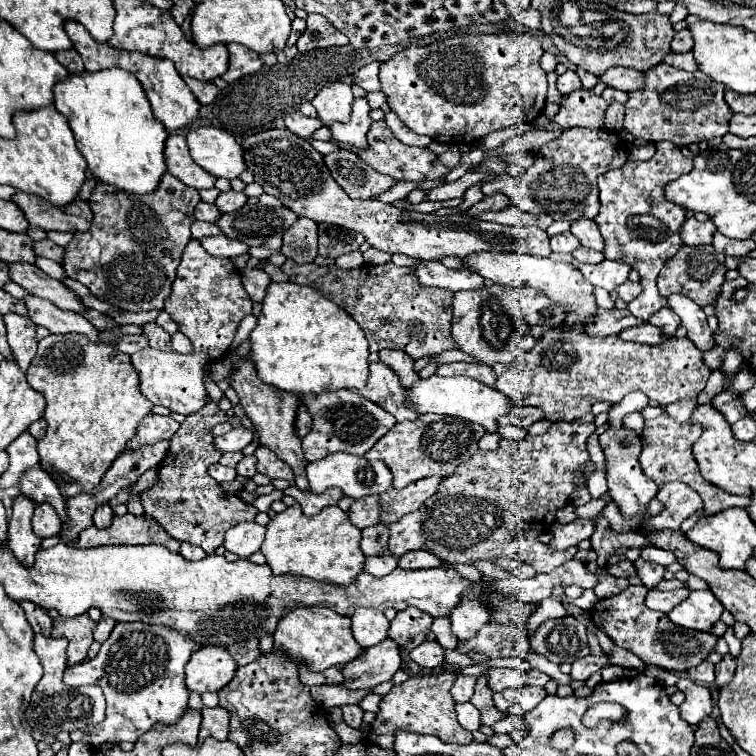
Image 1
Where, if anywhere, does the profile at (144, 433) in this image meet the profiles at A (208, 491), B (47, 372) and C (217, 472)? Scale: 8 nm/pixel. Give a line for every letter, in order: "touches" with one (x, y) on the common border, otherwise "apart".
A: touches (174, 432)
B: touches (135, 430)
C: apart

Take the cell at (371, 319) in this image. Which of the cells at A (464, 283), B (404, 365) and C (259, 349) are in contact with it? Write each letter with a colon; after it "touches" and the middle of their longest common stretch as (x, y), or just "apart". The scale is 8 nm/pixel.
A: touches (429, 286)
B: touches (399, 350)
C: touches (339, 306)

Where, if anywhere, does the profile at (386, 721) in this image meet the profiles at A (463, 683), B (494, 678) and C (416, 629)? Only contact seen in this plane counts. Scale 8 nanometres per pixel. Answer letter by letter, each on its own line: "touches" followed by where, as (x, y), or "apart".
A: touches (450, 688)
B: apart
C: apart

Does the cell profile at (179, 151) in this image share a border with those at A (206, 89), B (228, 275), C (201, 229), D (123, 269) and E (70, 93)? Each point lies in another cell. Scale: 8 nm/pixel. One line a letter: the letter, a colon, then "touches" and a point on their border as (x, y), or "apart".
A: apart
B: apart
C: apart
D: touches (181, 181)
E: touches (163, 152)

